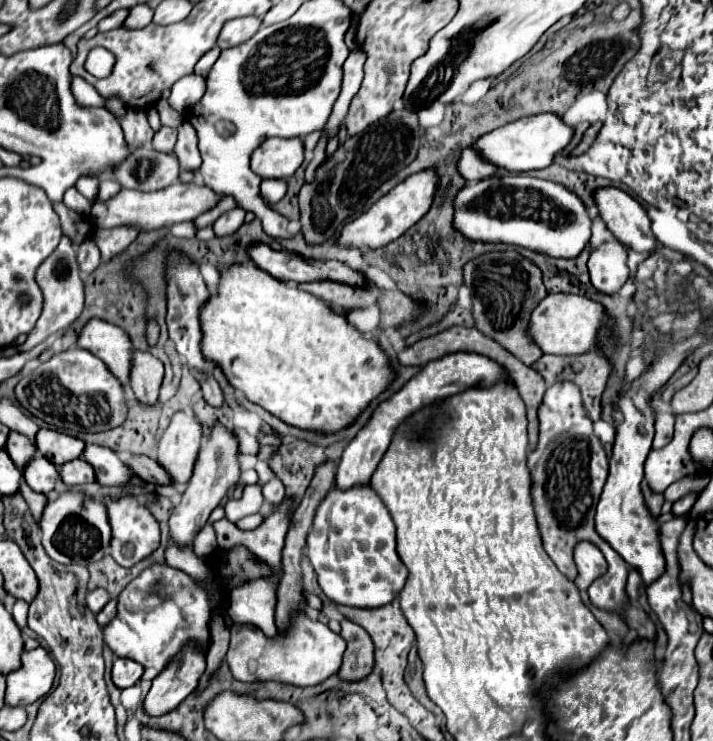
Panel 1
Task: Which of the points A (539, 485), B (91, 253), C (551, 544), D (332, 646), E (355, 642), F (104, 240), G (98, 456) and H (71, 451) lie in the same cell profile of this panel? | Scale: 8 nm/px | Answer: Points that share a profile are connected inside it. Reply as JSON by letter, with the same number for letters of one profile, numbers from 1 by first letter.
{"A":1,"B":2,"C":1,"D":3,"E":4,"F":5,"G":6,"H":7}

